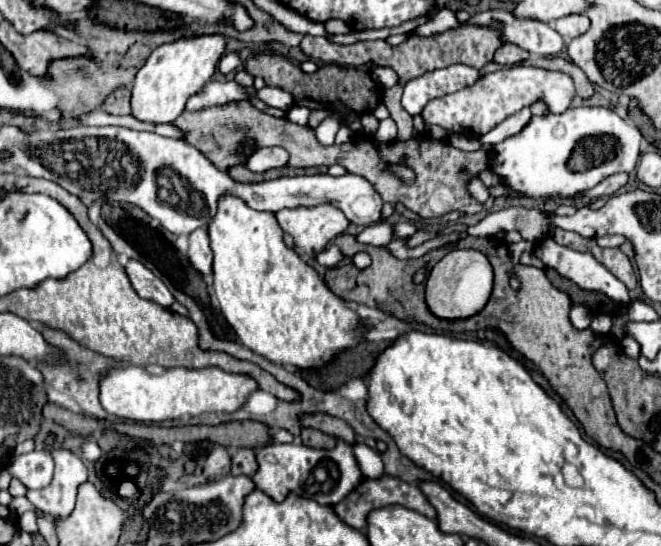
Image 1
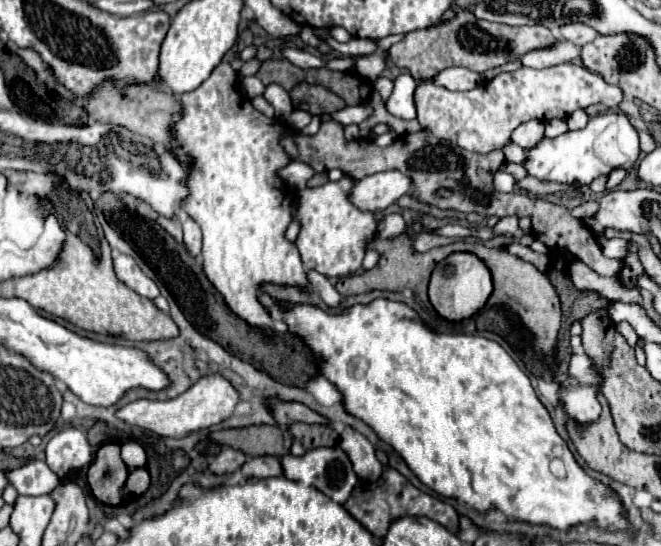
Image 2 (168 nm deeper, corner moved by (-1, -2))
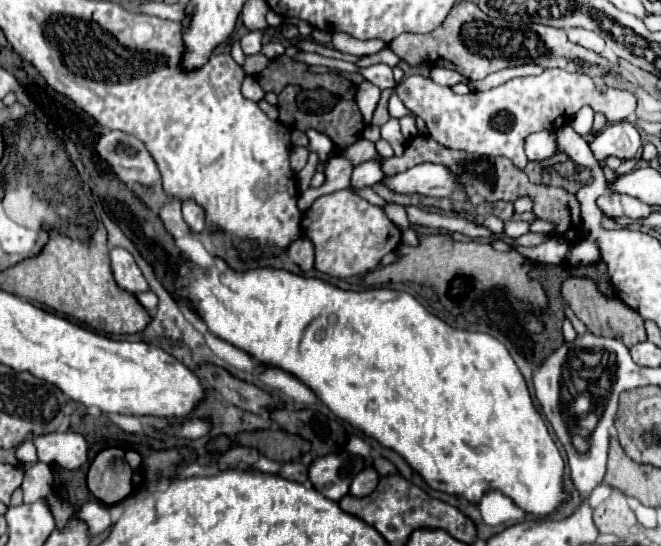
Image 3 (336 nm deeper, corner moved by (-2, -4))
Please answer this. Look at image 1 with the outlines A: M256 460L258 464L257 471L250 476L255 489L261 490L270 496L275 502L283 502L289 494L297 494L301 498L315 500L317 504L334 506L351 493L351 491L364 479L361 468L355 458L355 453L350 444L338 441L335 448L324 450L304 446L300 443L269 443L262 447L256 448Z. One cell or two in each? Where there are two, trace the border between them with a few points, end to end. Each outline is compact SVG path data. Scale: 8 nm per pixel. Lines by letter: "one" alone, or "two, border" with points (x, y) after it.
A: one

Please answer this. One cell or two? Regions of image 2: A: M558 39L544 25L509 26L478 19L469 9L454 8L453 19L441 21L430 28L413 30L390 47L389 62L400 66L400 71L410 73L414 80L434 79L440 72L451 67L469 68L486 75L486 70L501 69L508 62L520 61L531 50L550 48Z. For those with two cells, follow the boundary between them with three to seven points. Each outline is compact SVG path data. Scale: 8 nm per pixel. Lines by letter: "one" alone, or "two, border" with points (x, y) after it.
A: one

